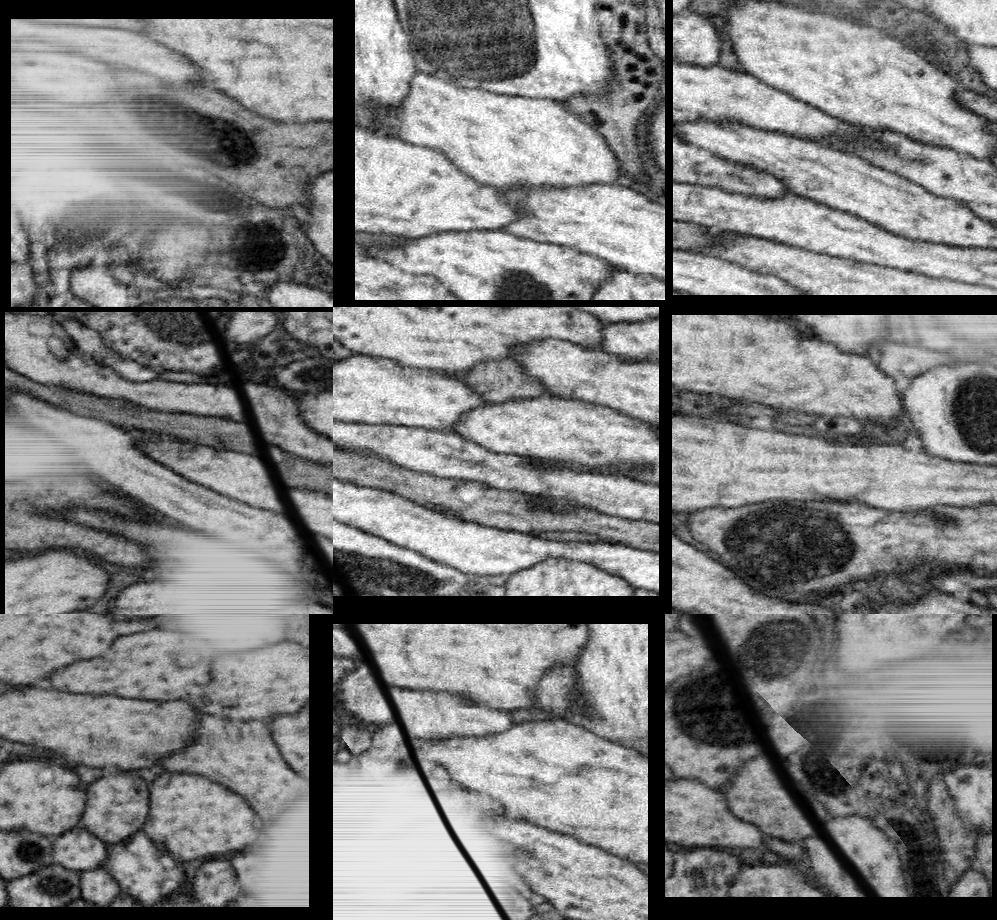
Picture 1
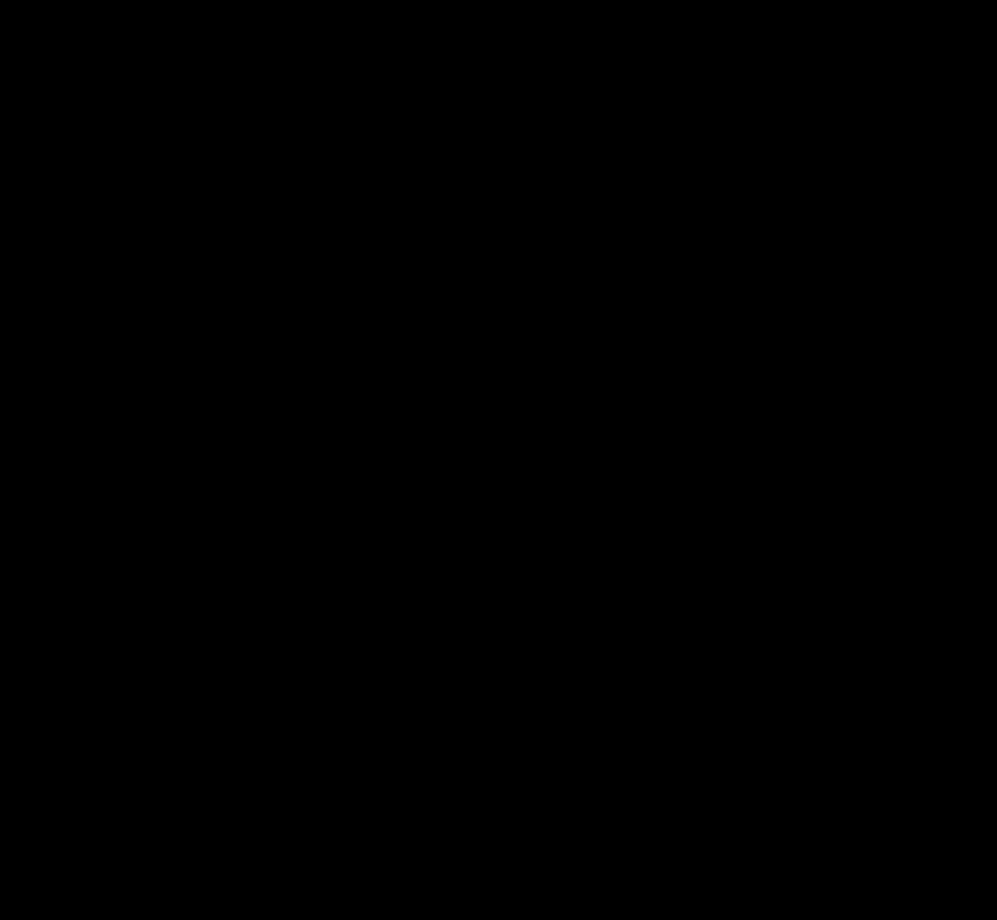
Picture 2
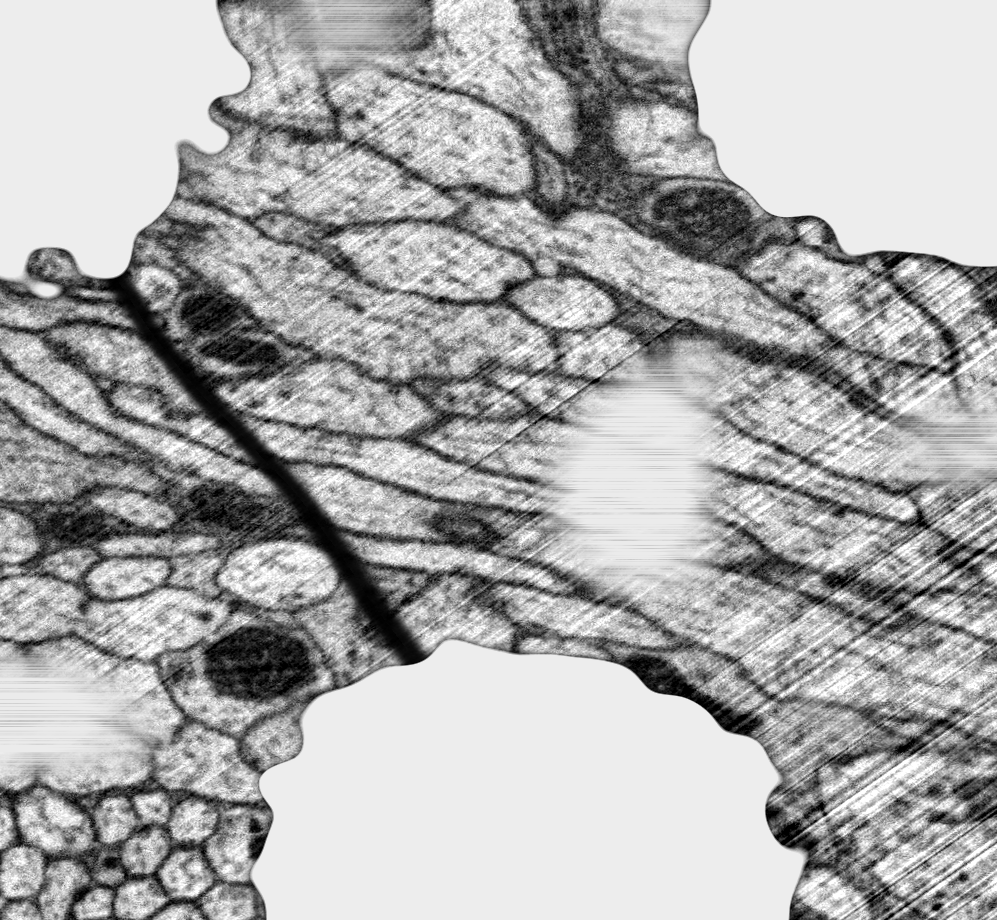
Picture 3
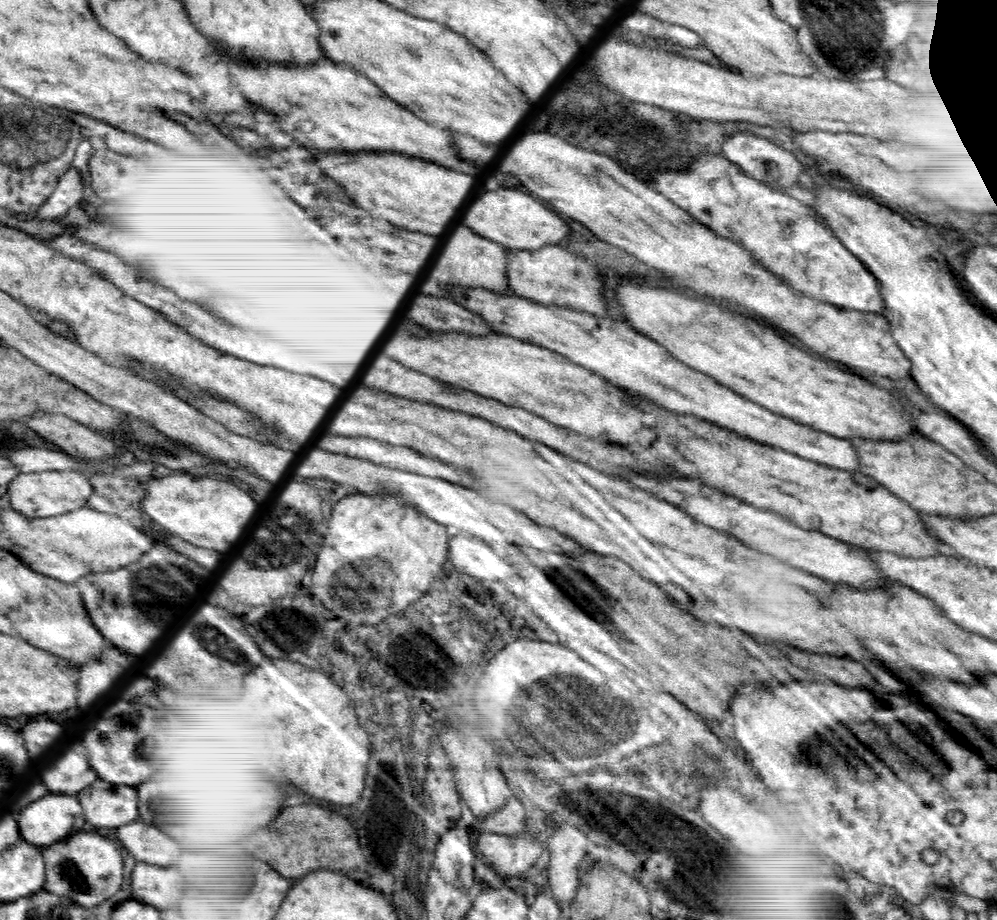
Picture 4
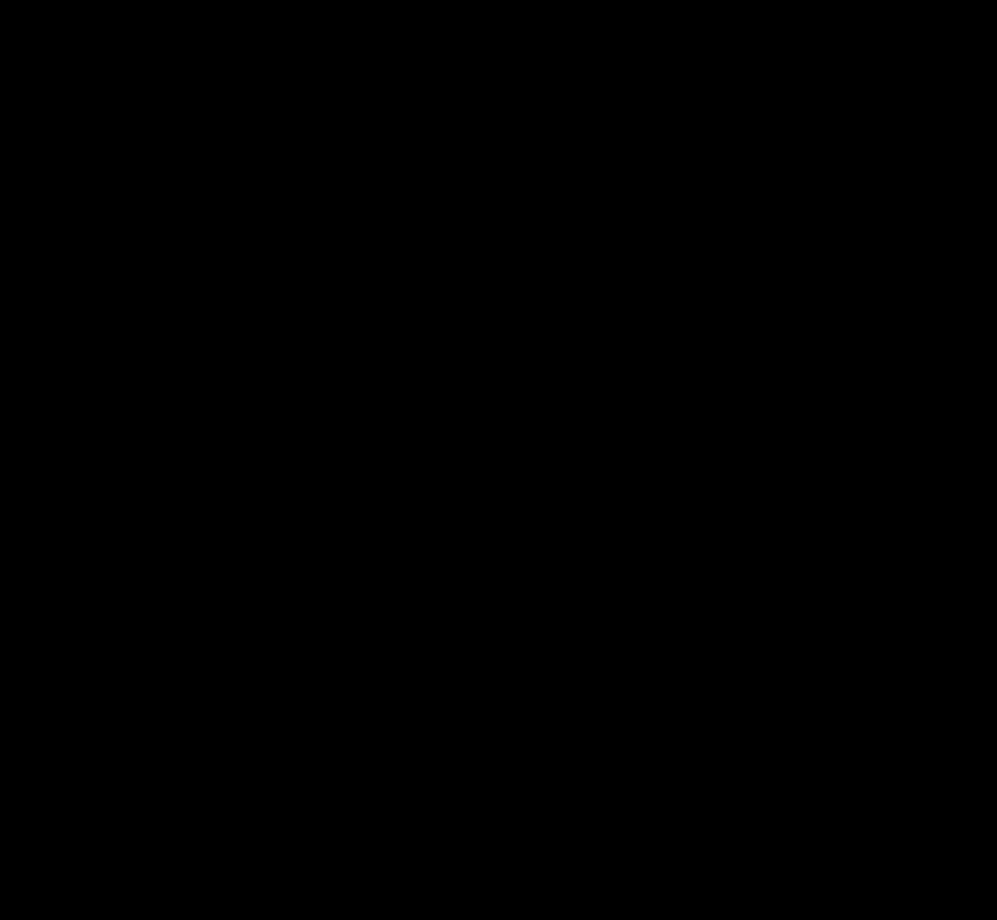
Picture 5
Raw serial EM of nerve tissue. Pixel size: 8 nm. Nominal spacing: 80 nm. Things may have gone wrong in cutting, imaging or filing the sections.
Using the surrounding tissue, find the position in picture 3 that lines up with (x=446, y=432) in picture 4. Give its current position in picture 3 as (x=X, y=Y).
(x=508, y=529)

